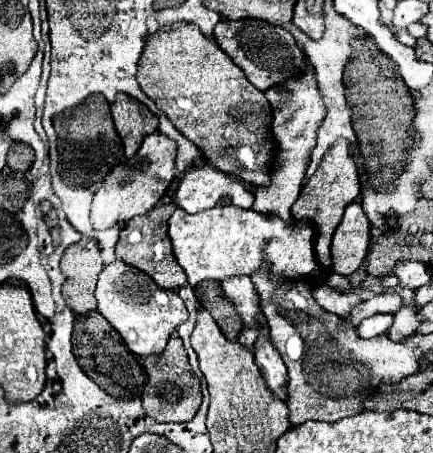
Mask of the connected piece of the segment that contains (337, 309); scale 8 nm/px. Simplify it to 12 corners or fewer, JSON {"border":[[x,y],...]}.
{"border":[[326,284],[314,288],[324,310],[348,316],[360,302],[356,294],[336,292]]}

